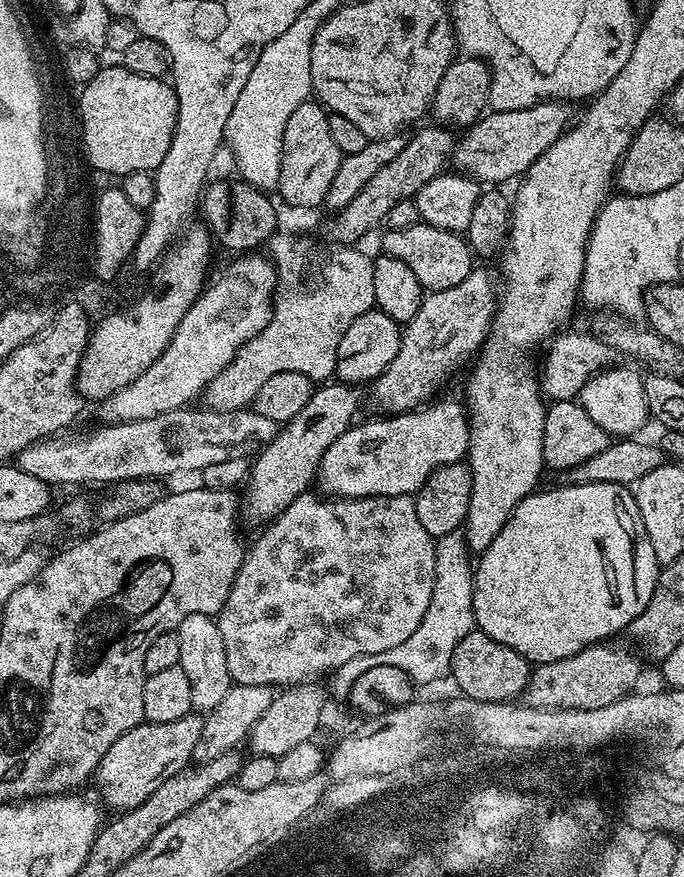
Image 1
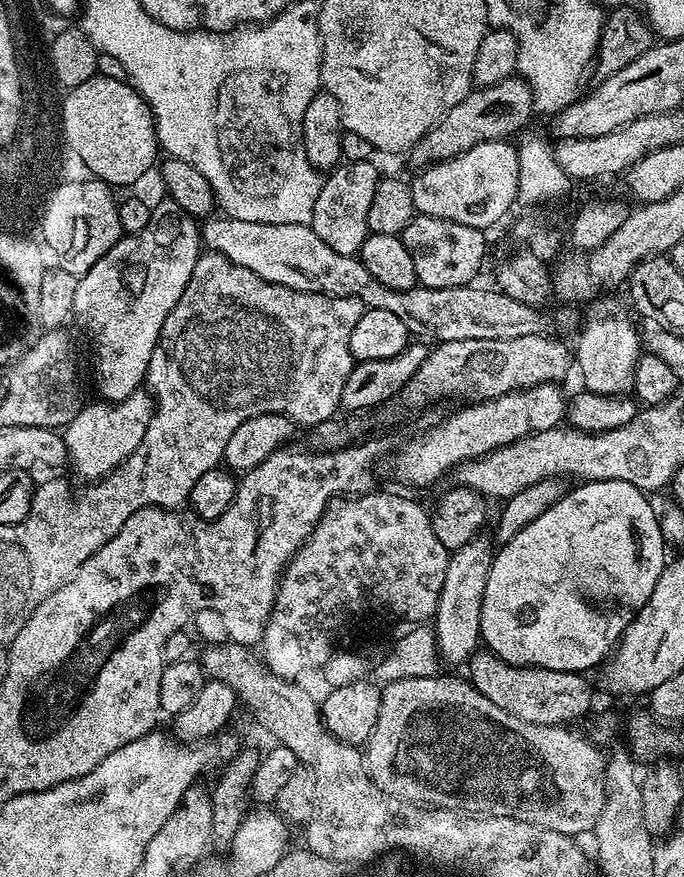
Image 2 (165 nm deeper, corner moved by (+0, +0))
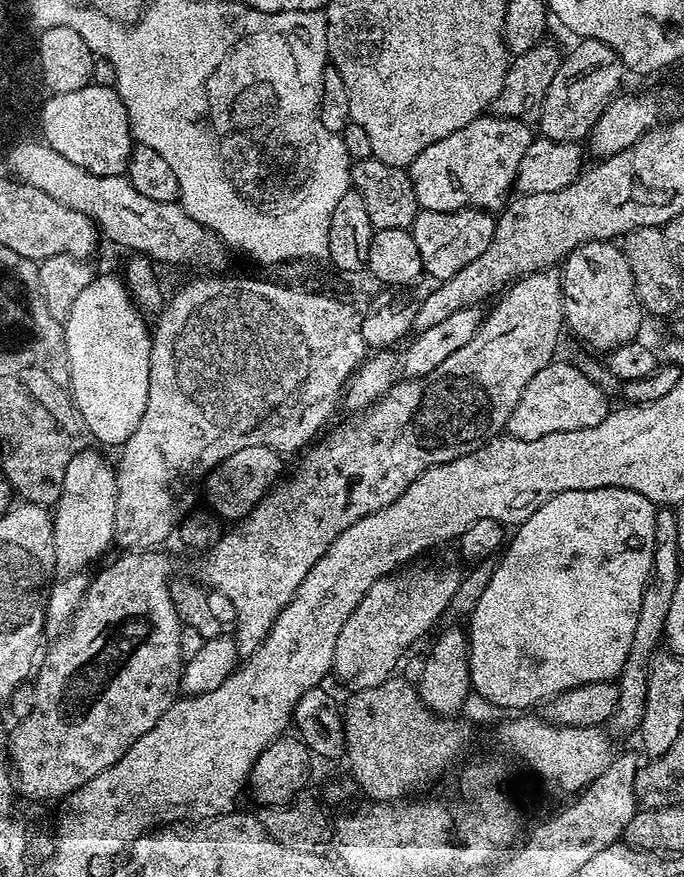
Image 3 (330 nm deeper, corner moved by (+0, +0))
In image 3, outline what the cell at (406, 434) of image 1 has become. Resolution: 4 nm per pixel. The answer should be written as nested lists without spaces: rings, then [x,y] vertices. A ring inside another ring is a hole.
[[[553,362],[530,378],[526,390],[522,390],[522,398],[518,398],[518,406],[514,406],[514,414],[510,414],[506,432],[519,440],[546,438],[546,434],[598,426],[609,411],[610,397],[586,378],[574,363]]]

